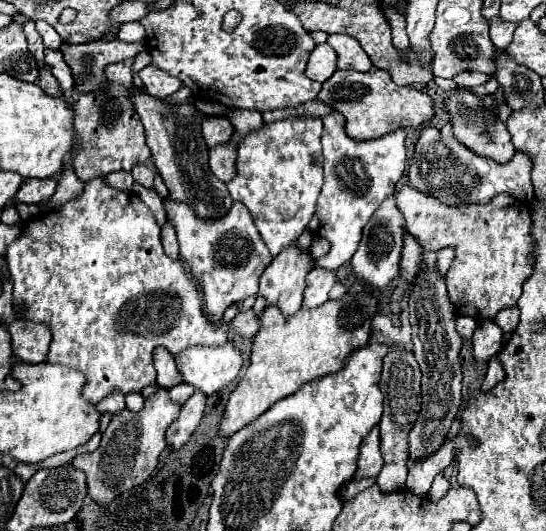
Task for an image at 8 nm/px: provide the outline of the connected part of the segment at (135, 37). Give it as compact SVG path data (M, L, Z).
M124 23L124 27L120 27L118 29L118 33L116 33L116 37L120 39L120 41L128 41L128 43L142 43L144 41L144 27L140 25L140 23Z

